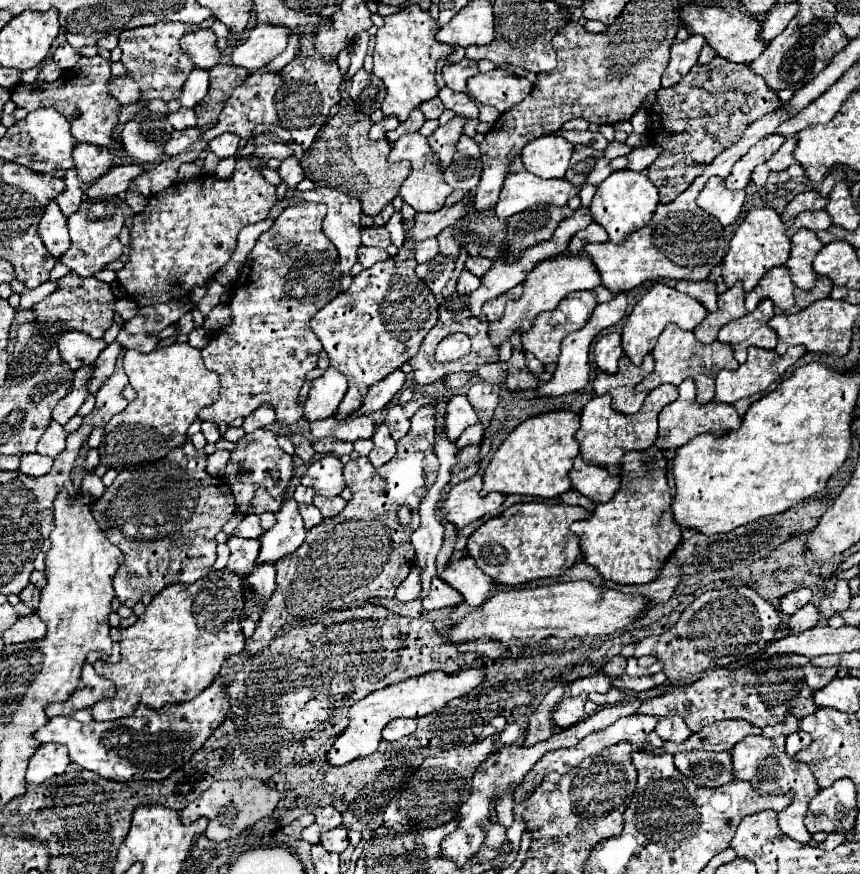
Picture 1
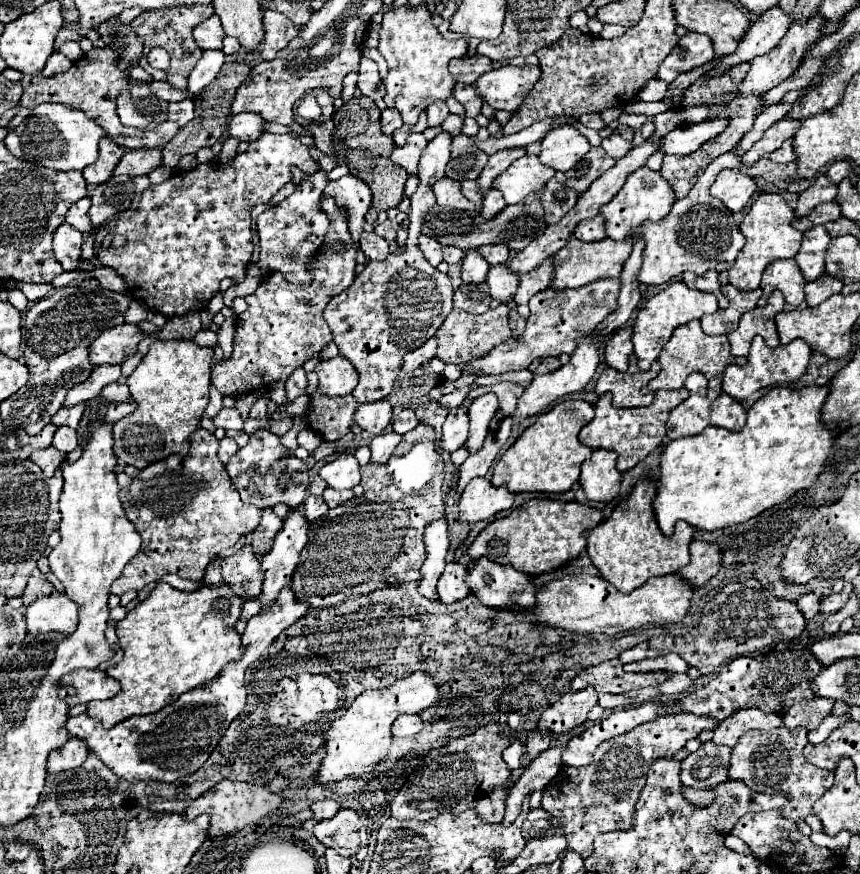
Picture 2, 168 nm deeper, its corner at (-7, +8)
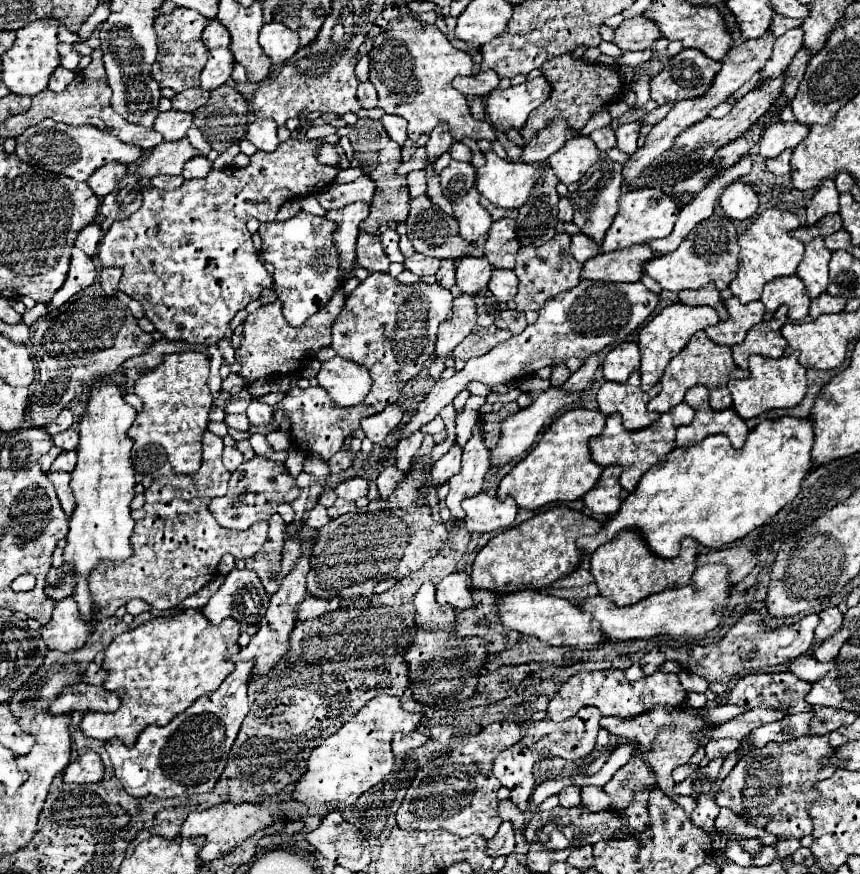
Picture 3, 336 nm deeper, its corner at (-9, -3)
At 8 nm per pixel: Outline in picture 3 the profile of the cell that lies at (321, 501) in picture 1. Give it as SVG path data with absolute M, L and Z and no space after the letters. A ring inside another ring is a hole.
M336 499L336 503L328 509L328 515L332 517L332 519L336 519L336 517L340 517L340 515L344 515L344 513L348 513L348 511L352 511L352 509L356 509L356 505L352 503L352 501L344 501L344 499Z

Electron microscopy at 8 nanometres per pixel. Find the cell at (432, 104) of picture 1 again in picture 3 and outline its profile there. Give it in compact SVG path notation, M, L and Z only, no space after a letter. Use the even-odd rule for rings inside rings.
M438 125L432 133L430 133L430 139L426 143L426 153L428 153L428 161L436 161L450 145L454 143L452 135L450 135L450 129L448 125Z

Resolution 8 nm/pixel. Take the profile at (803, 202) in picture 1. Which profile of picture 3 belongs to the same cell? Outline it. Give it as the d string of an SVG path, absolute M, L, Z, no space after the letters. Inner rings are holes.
M824 179L810 199L810 205L806 207L806 221L808 225L814 225L818 219L822 219L826 213L836 213L838 211L838 189L832 179Z

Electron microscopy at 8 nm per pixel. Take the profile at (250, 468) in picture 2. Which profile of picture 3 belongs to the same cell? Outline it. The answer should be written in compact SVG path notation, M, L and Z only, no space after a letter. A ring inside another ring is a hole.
M256 455L254 459L242 463L230 477L230 489L224 497L218 497L210 503L210 511L222 527L230 529L248 529L256 521L270 519L278 505L294 503L300 497L302 489L296 485L296 479L288 473L284 463L272 461L268 457Z

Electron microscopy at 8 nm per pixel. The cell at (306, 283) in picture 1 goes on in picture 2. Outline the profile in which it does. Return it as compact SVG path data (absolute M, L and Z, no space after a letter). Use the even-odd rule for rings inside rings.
M324 198L320 206L330 216L330 230L322 250L318 250L318 258L314 258L314 282L310 286L294 286L286 282L278 272L270 272L258 290L244 298L248 310L242 312L236 320L234 354L228 362L222 360L212 370L212 386L218 388L222 396L236 398L256 390L262 384L270 386L278 380L286 380L306 360L318 356L322 348L332 340L322 312L336 294L352 284L358 246L348 232L346 212L336 206L334 198Z

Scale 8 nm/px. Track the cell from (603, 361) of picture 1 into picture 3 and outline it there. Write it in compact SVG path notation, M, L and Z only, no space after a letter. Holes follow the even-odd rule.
M620 343L612 347L602 361L604 379L616 383L624 383L628 375L638 367L640 367L640 353L636 343Z

